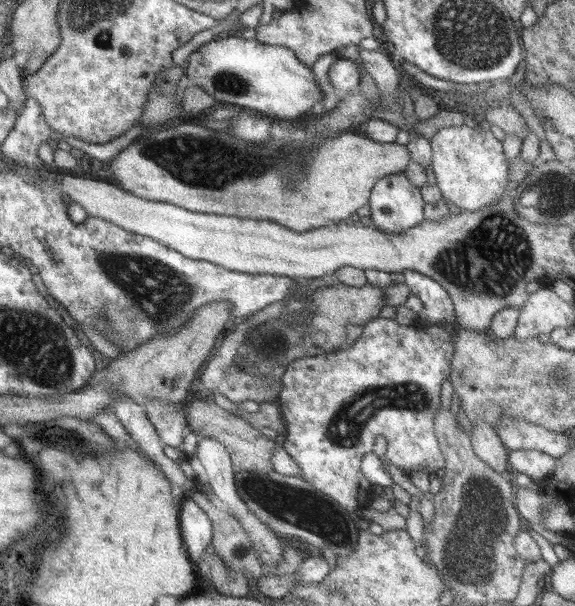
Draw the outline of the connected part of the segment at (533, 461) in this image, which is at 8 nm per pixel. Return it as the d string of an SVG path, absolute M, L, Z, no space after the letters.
M511 450L508 453L511 471L521 472L533 479L551 477L556 458L539 450Z

